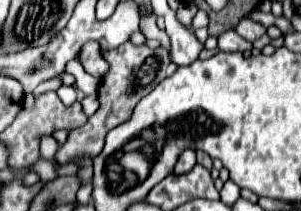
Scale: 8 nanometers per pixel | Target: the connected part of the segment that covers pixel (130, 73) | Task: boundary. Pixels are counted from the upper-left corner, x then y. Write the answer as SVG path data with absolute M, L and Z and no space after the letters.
M131 42L121 44L115 50L103 50L103 58L109 64L109 72L107 72L107 76L103 76L103 80L99 84L99 110L81 128L69 132L67 142L55 154L55 164L59 164L59 166L63 166L79 156L95 158L103 150L105 134L111 128L115 128L131 118L137 102L143 96L147 96L165 78L165 70L169 66L169 54L163 46L151 50L149 46L133 46Z

